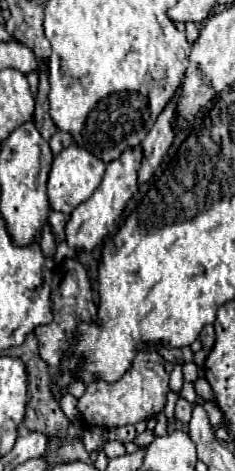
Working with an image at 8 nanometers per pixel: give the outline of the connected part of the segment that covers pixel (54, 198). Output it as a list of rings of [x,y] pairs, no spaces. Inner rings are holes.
[[[75,143],[65,147],[53,159],[53,167],[51,167],[49,181],[47,181],[47,195],[49,195],[51,209],[61,211],[61,213],[71,213],[77,205],[81,205],[83,201],[87,201],[93,195],[93,191],[97,189],[97,185],[103,179],[103,173],[105,173],[105,163],[99,157],[95,157],[93,153],[89,153],[87,149]]]

